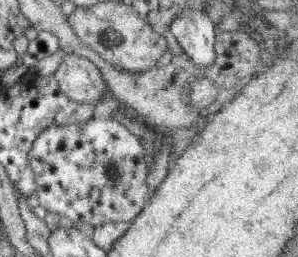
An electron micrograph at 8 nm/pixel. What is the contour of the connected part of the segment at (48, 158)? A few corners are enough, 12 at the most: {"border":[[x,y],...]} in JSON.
{"border":[[102,102],[49,126],[33,201],[96,227],[143,210],[149,167]]}

